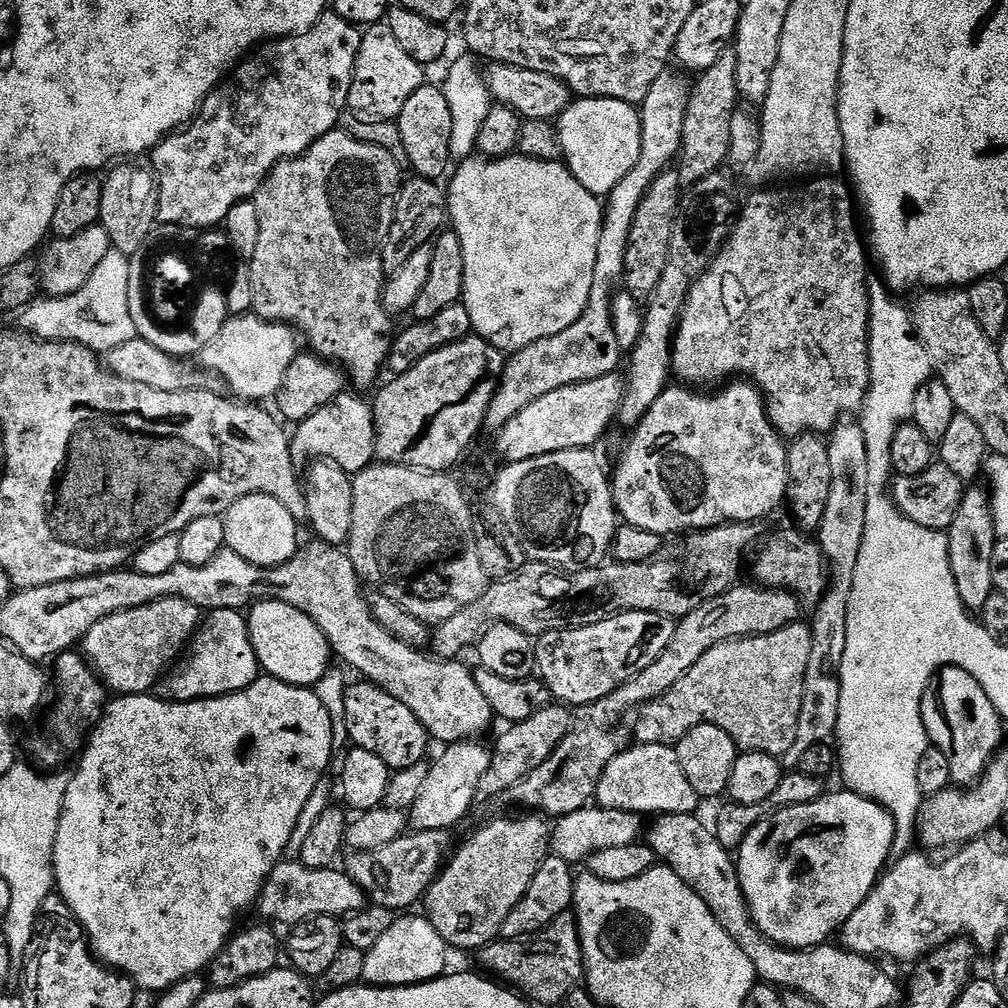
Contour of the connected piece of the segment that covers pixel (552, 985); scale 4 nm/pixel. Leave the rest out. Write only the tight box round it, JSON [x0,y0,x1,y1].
[479,910,584,1006]

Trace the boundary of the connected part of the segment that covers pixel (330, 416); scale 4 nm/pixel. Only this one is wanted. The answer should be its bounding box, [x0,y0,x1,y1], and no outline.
[290,395,376,474]

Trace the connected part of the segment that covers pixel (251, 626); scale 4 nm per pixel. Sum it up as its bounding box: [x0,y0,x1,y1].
[246,598,334,688]

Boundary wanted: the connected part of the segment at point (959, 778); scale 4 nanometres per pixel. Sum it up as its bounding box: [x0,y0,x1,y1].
[920,667,1004,788]

